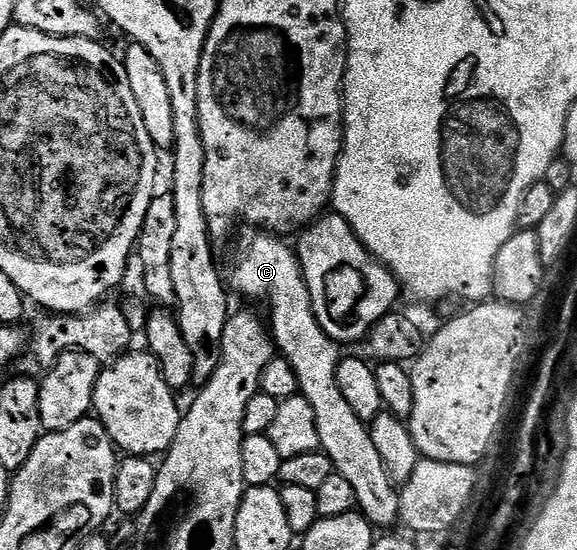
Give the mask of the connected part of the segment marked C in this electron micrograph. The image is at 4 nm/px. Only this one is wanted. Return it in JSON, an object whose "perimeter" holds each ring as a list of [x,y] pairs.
{"perimeter":[[[252,228],[240,238],[240,251],[236,254],[236,267],[230,274],[230,282],[240,294],[245,294],[248,298],[265,298],[268,306],[272,309],[270,317],[270,333],[279,357],[285,358],[294,368],[294,376],[298,376],[300,394],[314,408],[314,420],[318,424],[318,436],[320,437],[320,449],[330,456],[333,471],[342,476],[346,476],[350,488],[354,488],[354,496],[358,503],[359,513],[363,514],[373,527],[397,525],[400,522],[400,490],[395,482],[390,480],[386,468],[382,464],[382,456],[378,456],[378,448],[374,448],[372,431],[358,416],[354,416],[354,408],[350,408],[350,403],[338,388],[338,368],[342,361],[341,347],[333,338],[326,336],[322,324],[312,311],[312,301],[308,285],[304,279],[304,273],[300,267],[300,260],[295,249],[287,246],[283,237],[271,232],[261,232],[259,229]]]}

